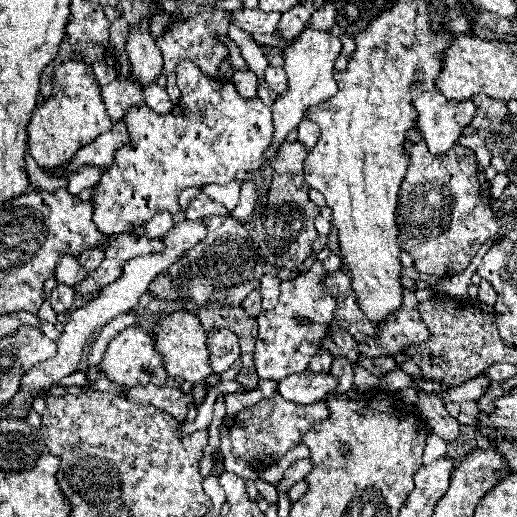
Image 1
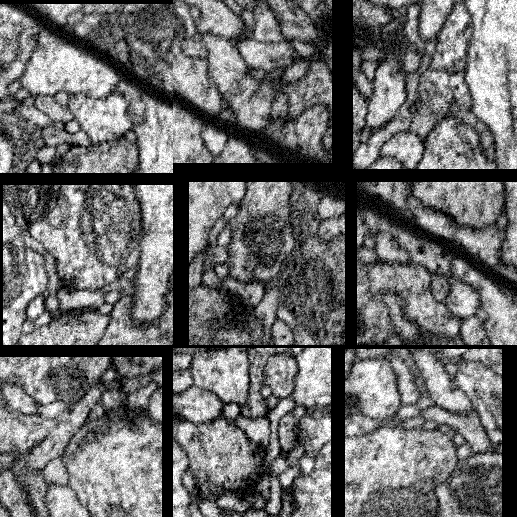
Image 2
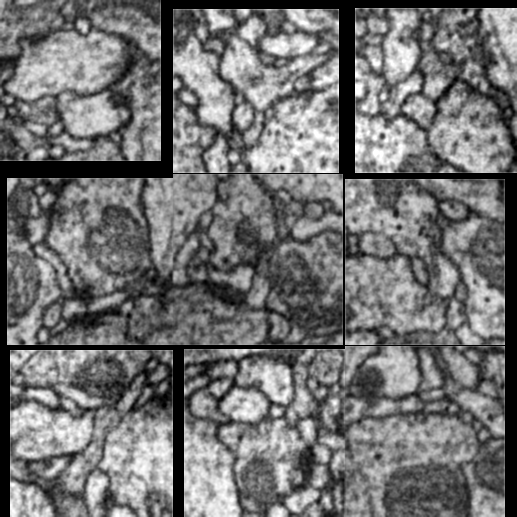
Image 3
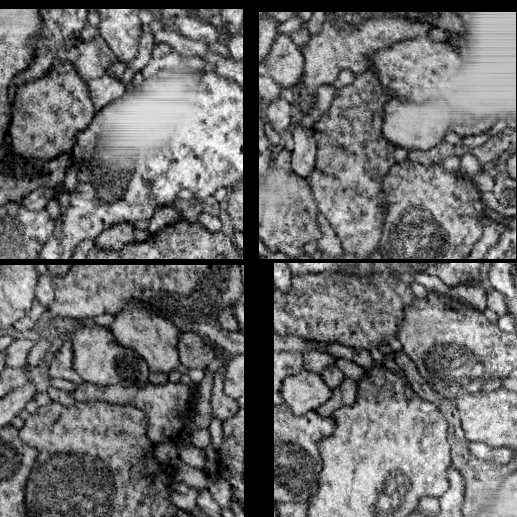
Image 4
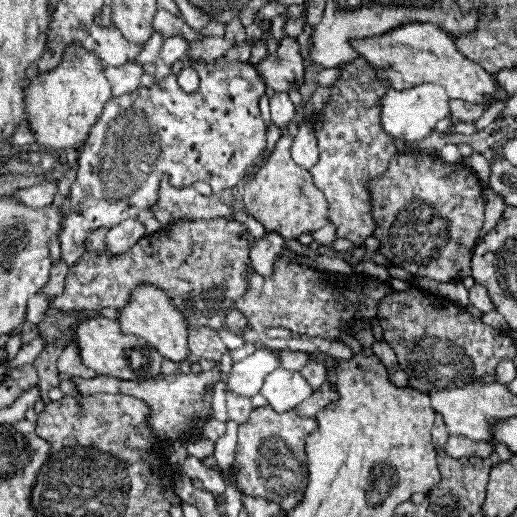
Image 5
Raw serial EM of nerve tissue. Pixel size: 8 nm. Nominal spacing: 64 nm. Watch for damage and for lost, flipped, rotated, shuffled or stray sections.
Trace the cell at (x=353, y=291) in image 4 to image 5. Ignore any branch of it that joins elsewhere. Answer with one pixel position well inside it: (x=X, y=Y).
(x=311, y=302)

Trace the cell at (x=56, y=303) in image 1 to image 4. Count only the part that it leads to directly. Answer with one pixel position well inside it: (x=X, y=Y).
(x=44, y=288)

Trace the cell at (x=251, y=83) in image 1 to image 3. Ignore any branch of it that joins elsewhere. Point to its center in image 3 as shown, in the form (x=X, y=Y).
(x=260, y=85)

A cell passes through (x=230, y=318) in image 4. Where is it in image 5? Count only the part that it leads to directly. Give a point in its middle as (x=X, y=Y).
(x=235, y=323)

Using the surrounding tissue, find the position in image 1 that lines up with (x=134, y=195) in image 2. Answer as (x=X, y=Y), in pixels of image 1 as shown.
(x=400, y=184)

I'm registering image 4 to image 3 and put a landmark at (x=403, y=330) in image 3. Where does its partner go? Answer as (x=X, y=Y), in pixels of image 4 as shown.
(x=97, y=315)

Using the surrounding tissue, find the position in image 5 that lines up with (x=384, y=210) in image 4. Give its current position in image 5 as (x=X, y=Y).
(x=386, y=198)

